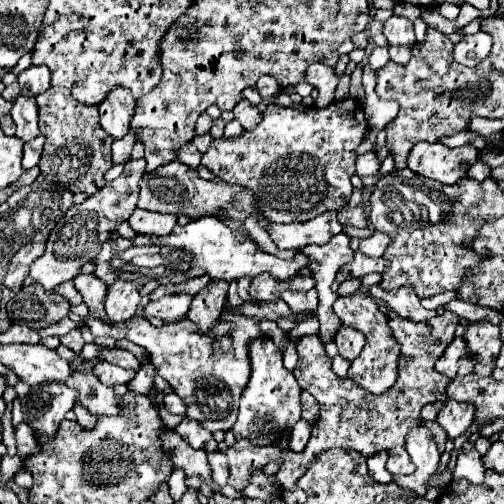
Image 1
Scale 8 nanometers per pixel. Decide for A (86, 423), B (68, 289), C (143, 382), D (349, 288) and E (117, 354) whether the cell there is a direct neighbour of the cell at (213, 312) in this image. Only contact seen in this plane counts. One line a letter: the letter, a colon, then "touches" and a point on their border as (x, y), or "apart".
A: apart
B: apart
C: apart
D: apart
E: apart

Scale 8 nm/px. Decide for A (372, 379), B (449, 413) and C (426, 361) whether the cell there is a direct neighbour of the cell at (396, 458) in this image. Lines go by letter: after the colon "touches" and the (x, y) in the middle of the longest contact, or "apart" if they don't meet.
A: apart
B: apart
C: touches (395, 445)

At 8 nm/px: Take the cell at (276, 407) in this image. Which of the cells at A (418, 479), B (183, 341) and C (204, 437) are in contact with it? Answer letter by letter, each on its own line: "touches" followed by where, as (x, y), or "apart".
A: apart
B: touches (248, 380)
C: apart

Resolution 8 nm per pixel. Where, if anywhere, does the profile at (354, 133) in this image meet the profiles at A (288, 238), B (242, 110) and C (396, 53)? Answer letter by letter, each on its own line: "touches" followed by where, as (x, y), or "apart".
A: touches (306, 220)
B: touches (257, 125)
C: apart

